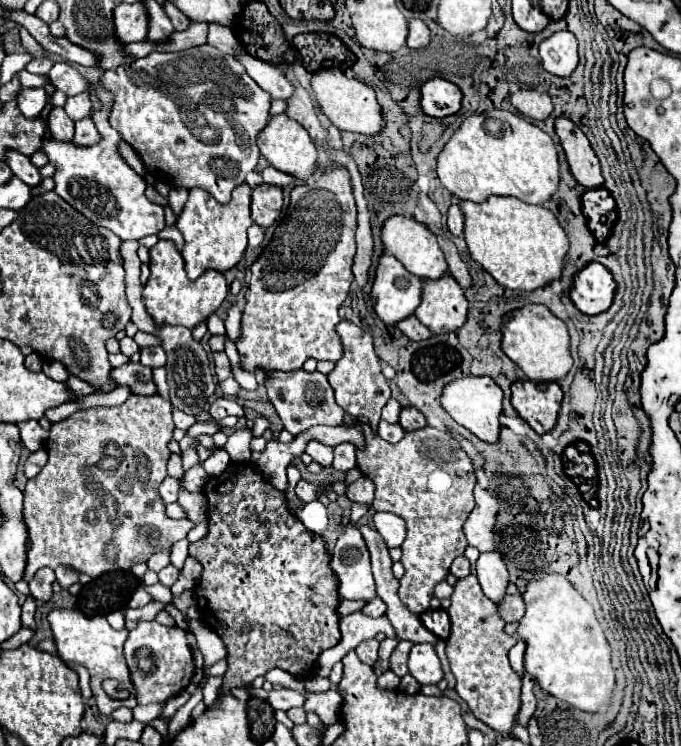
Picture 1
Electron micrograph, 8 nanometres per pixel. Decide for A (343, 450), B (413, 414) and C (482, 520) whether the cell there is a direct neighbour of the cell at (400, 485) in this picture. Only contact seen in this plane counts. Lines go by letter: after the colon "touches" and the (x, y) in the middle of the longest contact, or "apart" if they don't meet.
A: touches (355, 456)
B: touches (415, 430)
C: touches (469, 515)

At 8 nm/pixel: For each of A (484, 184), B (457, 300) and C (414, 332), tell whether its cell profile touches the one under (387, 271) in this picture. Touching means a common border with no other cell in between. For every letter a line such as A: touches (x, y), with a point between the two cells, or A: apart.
A: apart
B: touches (420, 296)
C: touches (403, 318)

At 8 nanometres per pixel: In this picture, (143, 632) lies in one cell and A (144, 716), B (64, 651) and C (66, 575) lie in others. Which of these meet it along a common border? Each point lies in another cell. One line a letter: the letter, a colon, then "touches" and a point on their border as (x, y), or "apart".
A: touches (149, 704)
B: touches (125, 660)
C: apart

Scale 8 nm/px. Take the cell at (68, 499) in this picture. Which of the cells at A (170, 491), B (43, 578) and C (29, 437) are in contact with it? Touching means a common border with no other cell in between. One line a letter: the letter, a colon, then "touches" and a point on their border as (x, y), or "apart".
A: touches (158, 491)
B: touches (40, 568)
C: touches (46, 439)

